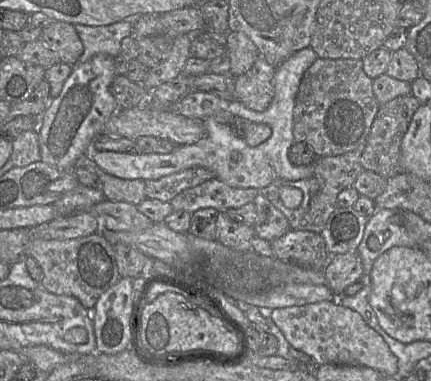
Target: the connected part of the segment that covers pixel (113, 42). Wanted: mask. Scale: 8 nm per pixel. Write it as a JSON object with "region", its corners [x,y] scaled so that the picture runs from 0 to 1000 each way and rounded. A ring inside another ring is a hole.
{"region":[[[290,47],[244,68],[172,66],[193,115],[193,136],[179,165],[195,165],[225,142],[276,144],[283,102],[309,92],[313,50]]]}

